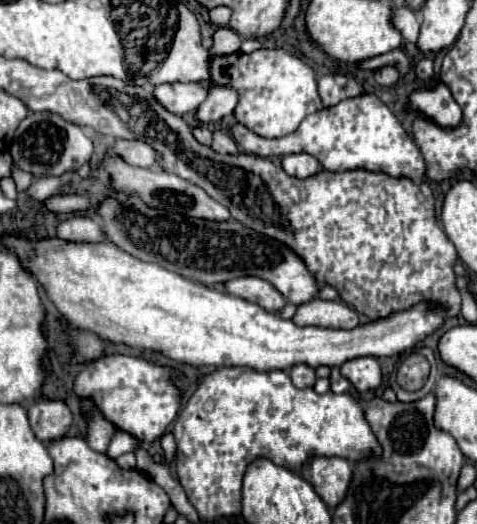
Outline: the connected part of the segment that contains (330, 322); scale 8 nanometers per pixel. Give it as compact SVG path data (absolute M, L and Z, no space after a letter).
M313 299L297 307L293 315L295 325L315 325L315 327L339 327L339 329L355 329L359 325L359 315L355 309L343 305L341 301L323 301Z

